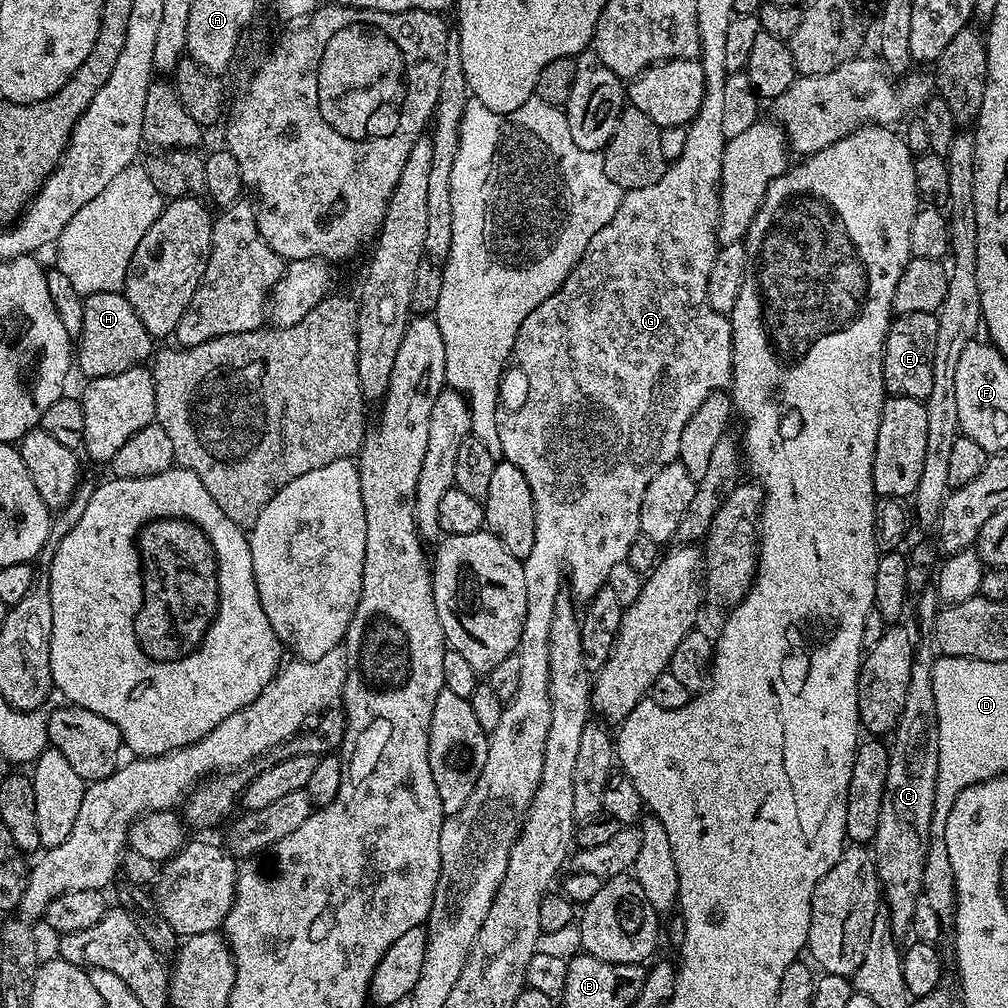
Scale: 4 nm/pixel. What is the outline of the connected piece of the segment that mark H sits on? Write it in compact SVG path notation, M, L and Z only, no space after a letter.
M103 292L84 297L82 334L74 344L74 364L85 372L85 377L97 380L141 367L153 355L152 344L154 338L146 326L142 326L142 318L134 314L134 306L130 306L123 292Z

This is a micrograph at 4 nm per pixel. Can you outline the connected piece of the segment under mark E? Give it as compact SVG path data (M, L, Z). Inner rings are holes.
M931 312L896 316L884 343L884 391L888 396L927 400L934 386L934 342L938 342L938 322Z

